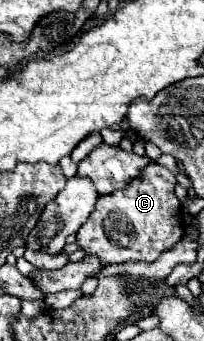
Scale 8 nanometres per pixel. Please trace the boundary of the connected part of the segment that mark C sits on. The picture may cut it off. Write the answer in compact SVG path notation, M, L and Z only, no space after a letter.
M151 164L143 170L141 178L135 178L131 184L101 196L87 224L83 224L77 232L79 248L85 250L87 256L95 254L103 266L135 260L149 264L155 262L161 252L177 244L183 236L181 202L173 192L175 184L177 180L167 168Z

